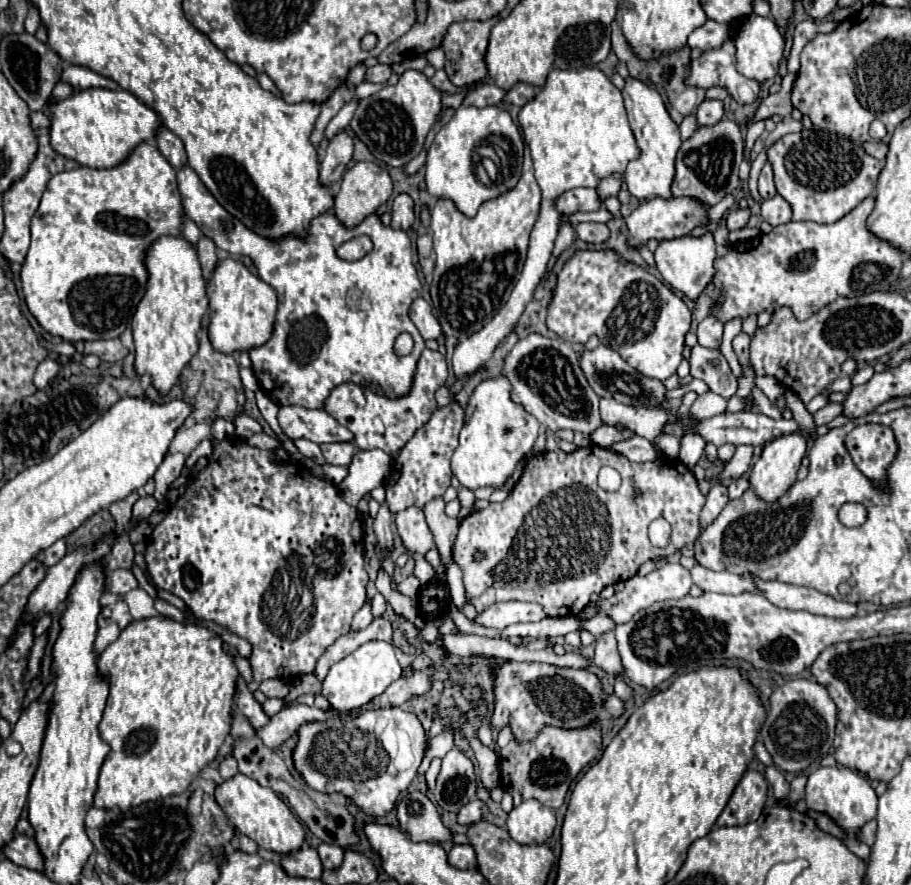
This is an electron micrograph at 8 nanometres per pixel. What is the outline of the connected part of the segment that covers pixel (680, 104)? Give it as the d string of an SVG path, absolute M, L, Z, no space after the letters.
M614 21L612 23L612 51L616 53L616 57L620 61L626 63L628 71L632 77L644 81L646 85L654 87L662 99L664 99L664 105L670 113L670 117L676 121L676 123L682 123L682 119L690 113L696 113L698 105L704 101L706 97L706 89L698 89L698 87L688 87L684 81L686 81L686 73L690 73L690 47L684 45L682 49L678 49L678 53L666 53L662 57L654 57L654 61L642 61L632 49L630 45L626 43L626 37L622 35L622 29L620 25Z

